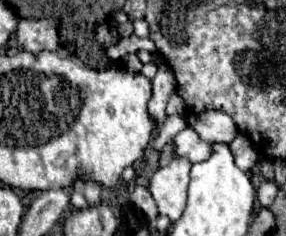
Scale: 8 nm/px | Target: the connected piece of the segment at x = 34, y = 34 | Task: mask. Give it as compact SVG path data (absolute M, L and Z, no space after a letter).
M54 17L48 19L20 19L16 33L20 49L36 55L44 49L58 51L60 43L60 21Z

